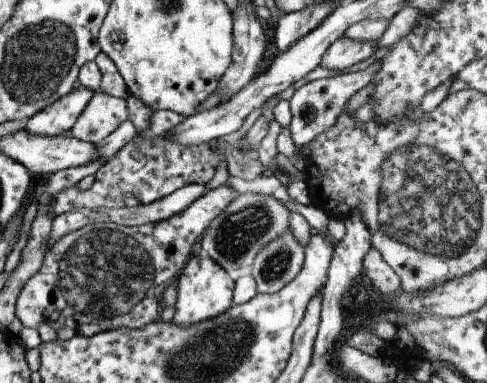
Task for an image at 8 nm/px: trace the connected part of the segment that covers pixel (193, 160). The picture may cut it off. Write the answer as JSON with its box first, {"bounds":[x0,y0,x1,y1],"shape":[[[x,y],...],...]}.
{"bounds":[50,111,225,217],"shape":[[[157,111],[152,115],[151,127],[126,146],[123,146],[110,160],[103,164],[95,174],[95,182],[89,190],[79,190],[77,185],[64,189],[50,201],[53,217],[79,208],[97,210],[112,207],[137,207],[149,205],[164,198],[182,187],[211,181],[216,166],[225,150],[221,142],[183,147],[176,144],[169,131],[183,123],[183,115],[172,111]]]}

